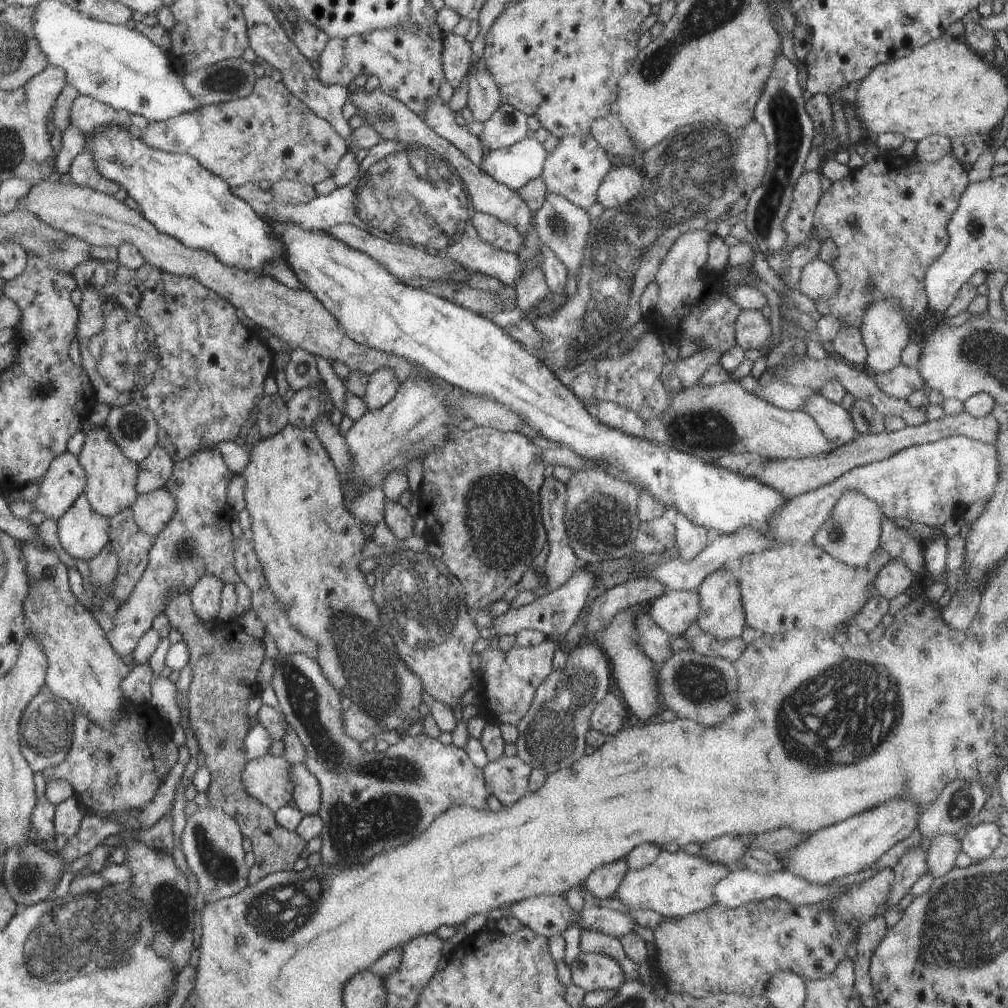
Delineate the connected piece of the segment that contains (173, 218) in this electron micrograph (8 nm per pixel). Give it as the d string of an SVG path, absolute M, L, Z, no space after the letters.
M100 125L98 129L94 130L92 134L85 136L86 140L90 140L89 147L85 147L84 152L88 153L92 157L95 169L108 180L123 186L126 189L128 196L134 198L138 204L140 204L140 210L142 210L142 216L153 224L158 232L173 236L175 239L178 239L184 246L194 250L208 251L211 252L216 258L224 264L227 264L231 267L241 268L247 271L252 271L255 275L264 275L266 274L265 266L266 262L270 260L283 259L285 258L285 249L281 245L281 241L277 237L273 236L271 228L269 227L266 218L262 215L258 215L250 204L245 200L242 200L240 197L237 197L232 191L231 188L224 182L224 180L219 179L218 176L214 176L211 172L208 172L195 158L192 158L188 155L181 155L178 153L167 153L163 150L158 150L152 147L149 147L139 136L133 137L131 132L128 129L124 129L118 125Z

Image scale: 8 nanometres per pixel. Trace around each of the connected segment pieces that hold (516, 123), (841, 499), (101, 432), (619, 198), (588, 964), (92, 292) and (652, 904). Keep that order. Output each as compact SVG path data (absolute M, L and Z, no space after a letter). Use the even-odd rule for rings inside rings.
M501 103L496 112L483 122L484 129L478 138L485 142L490 151L512 146L531 134L527 120L526 114L517 108Z
M846 489L837 498L825 521L817 528L813 541L834 559L852 568L866 567L872 552L879 546L885 514L881 506L858 489Z
M104 425L92 427L85 434L84 445L77 459L87 474L84 494L94 512L110 518L117 512L134 506L139 495L135 489L137 464L123 455L117 444L113 443L110 433Z
M613 166L597 190L597 202L604 209L616 208L630 202L642 188L642 176L630 166Z
M580 953L570 966L572 982L586 993L618 990L627 980L617 960L604 953Z
M86 259L84 262L77 264L74 267L74 270L71 272L71 275L74 277L76 281L77 288L82 293L82 302L80 306L77 308L79 312L79 321L77 324L77 331L75 338L79 344L80 352L83 360L83 368L87 372L89 379L92 380L93 387L95 388L95 395L97 396L97 402L104 404L108 404L108 406L124 406L126 402L128 402L128 394L130 394L130 400L133 402L134 396L142 396L142 400L138 400L138 404L140 406L149 408L155 416L157 420L159 431L157 434L157 442L160 446L164 447L164 450L168 453L168 456L173 460L174 463L178 461L184 460L188 458L190 455L198 452L200 448L204 448L205 446L216 444L222 441L234 441L240 426L248 419L250 416L250 410L252 410L254 406L254 402L257 403L263 396L263 384L266 378L273 374L273 361L274 361L274 352L268 346L268 344L259 336L258 331L253 331L243 325L241 320L238 320L235 313L235 306L232 303L229 303L227 300L224 300L217 292L206 288L203 284L200 284L198 280L185 277L182 275L173 275L163 271L162 269L156 268L154 265L145 263L140 268L137 269L129 269L125 266L122 266L117 260L114 262L106 262L99 261L96 259ZM106 296L116 296L118 298L118 302L128 310L128 312L132 312L132 314L136 314L136 316L140 316L142 320L146 320L152 328L154 328L154 332L156 332L156 342L158 342L158 352L157 355L160 356L160 362L158 362L158 368L156 368L156 372L154 372L154 378L152 378L152 382L148 384L148 386L144 386L142 390L134 390L134 392L124 392L124 394L114 394L114 390L102 380L102 376L98 374L98 371L106 365L106 358L104 356L104 343L100 342L96 339L96 334L100 328L98 328L98 310L94 308L96 304L100 306L104 300L106 300Z
M665 848L657 859L644 868L628 870L616 895L629 909L648 909L663 917L685 917L715 903L714 887L730 874L728 867L699 855L688 855L682 848L676 852Z

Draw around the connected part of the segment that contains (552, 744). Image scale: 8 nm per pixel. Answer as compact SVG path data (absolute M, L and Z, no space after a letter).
M582 641L570 649L563 669L552 671L536 689L528 712L516 728L519 739L515 742L518 757L531 768L544 769L547 774L569 767L584 755L585 736L591 729L590 717L594 707L610 691L611 668L604 652L589 641Z

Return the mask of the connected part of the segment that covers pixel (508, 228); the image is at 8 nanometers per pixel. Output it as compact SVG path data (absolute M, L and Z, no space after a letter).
M480 211L475 212L472 222L482 240L500 250L517 254L522 237L510 223Z

